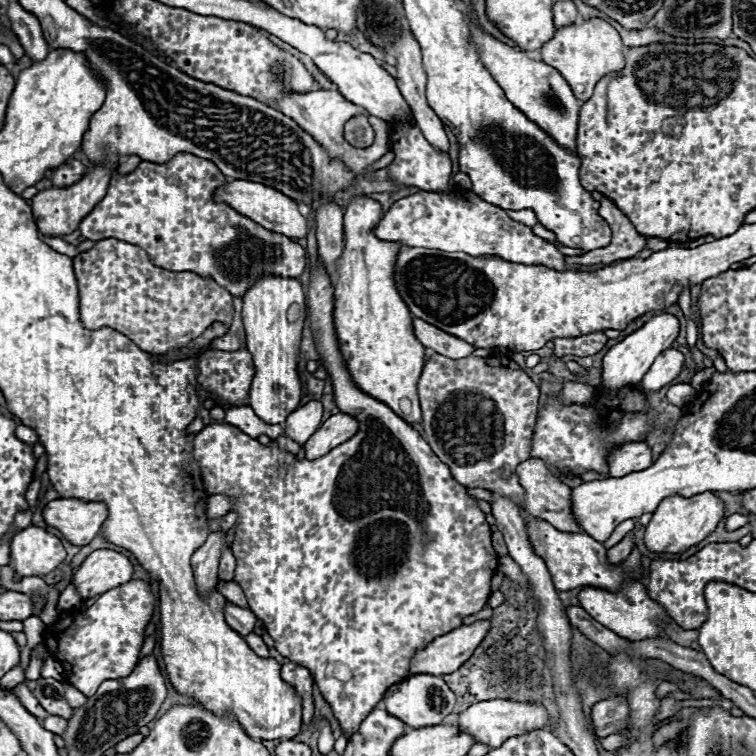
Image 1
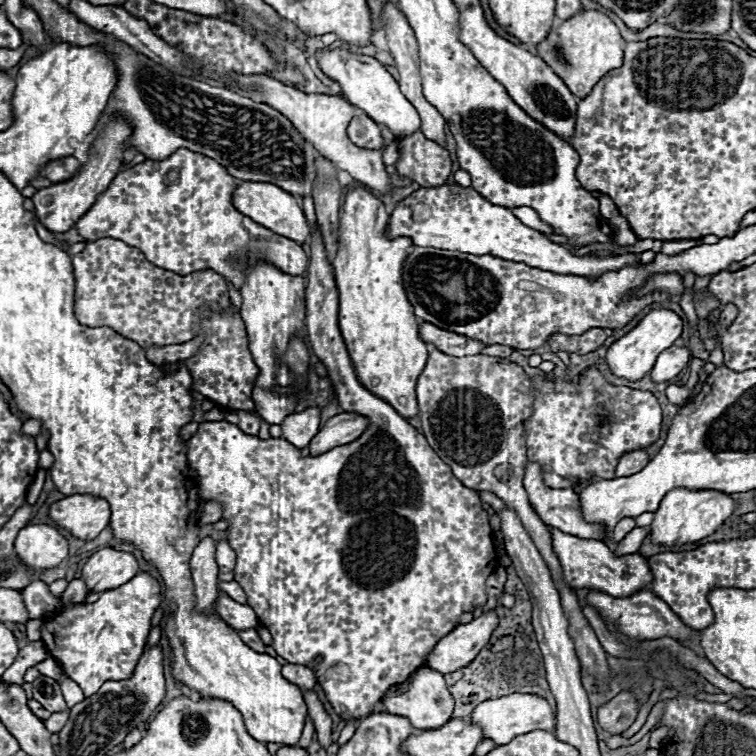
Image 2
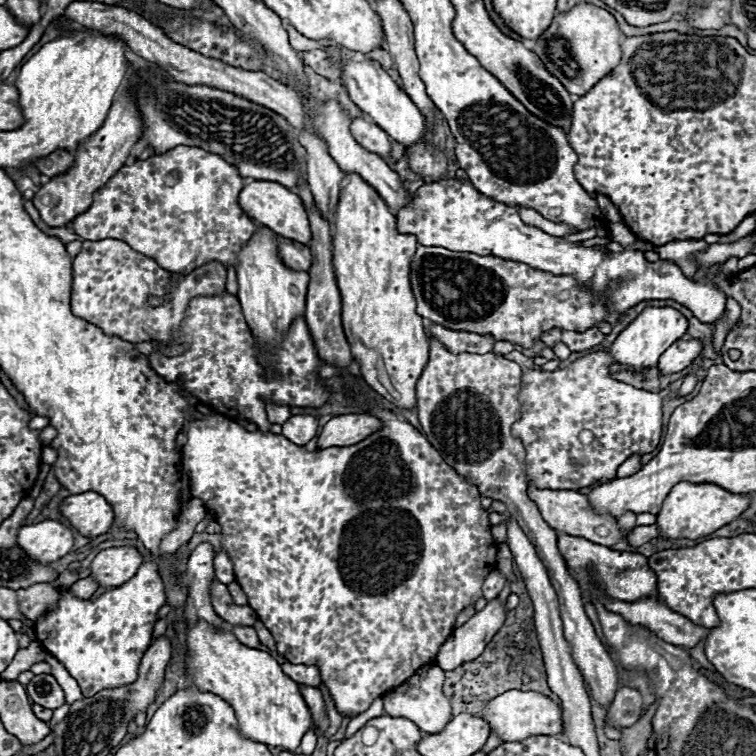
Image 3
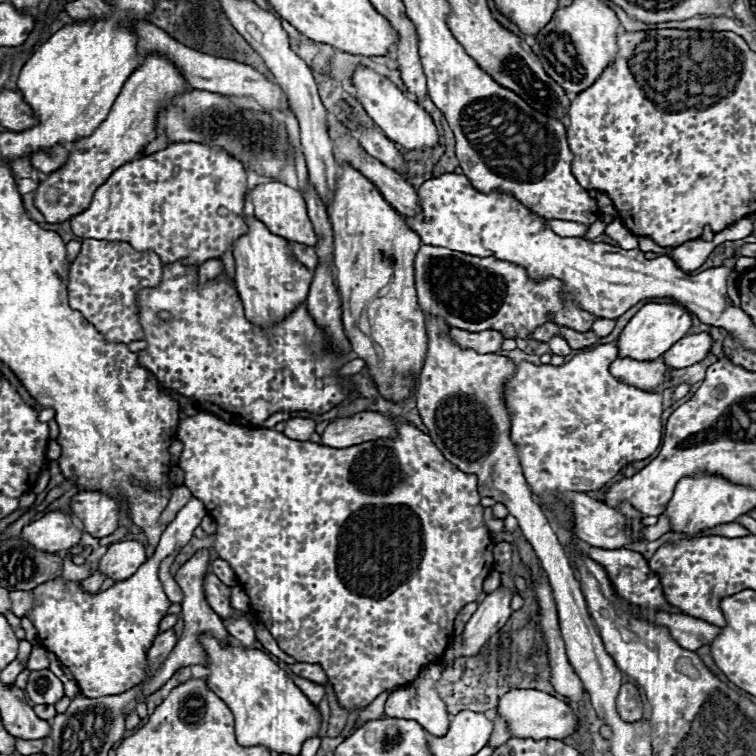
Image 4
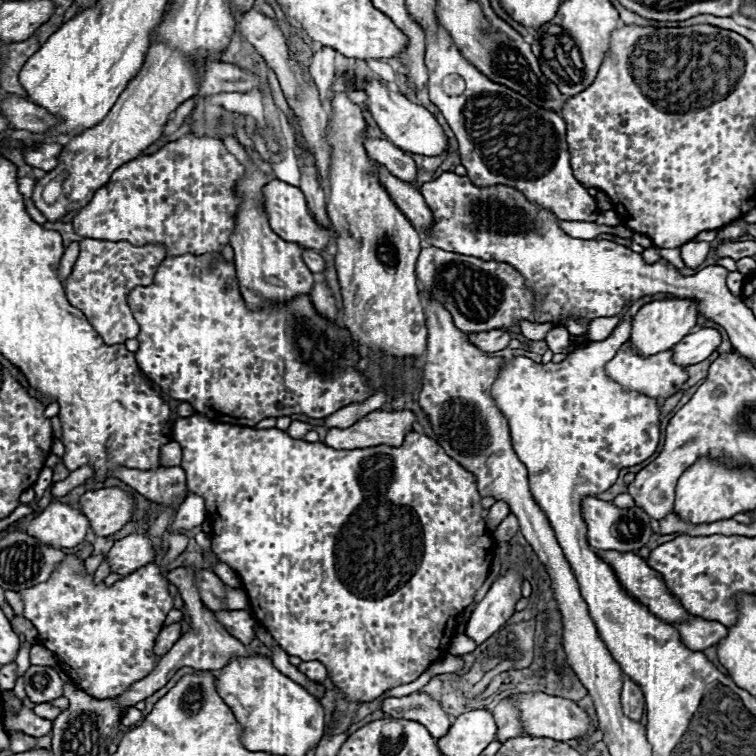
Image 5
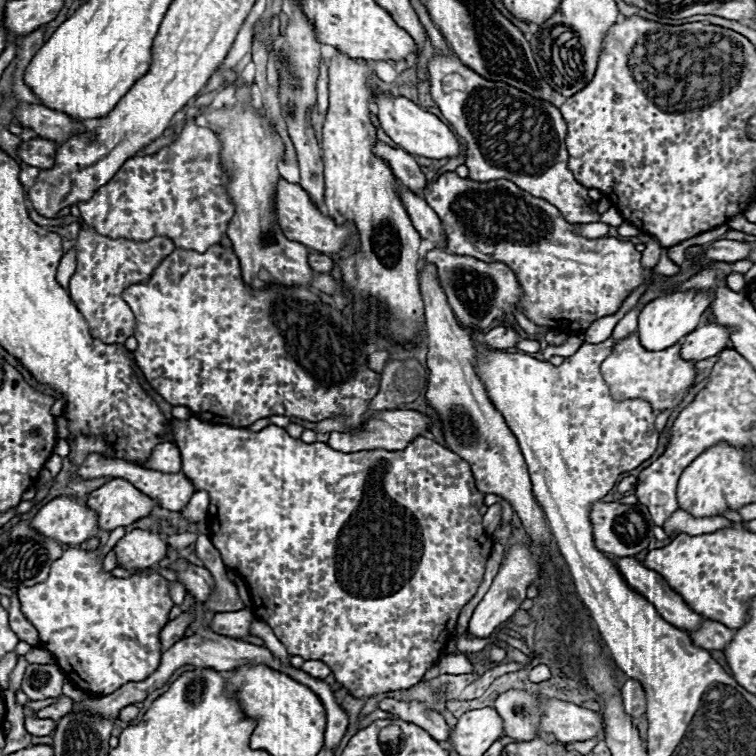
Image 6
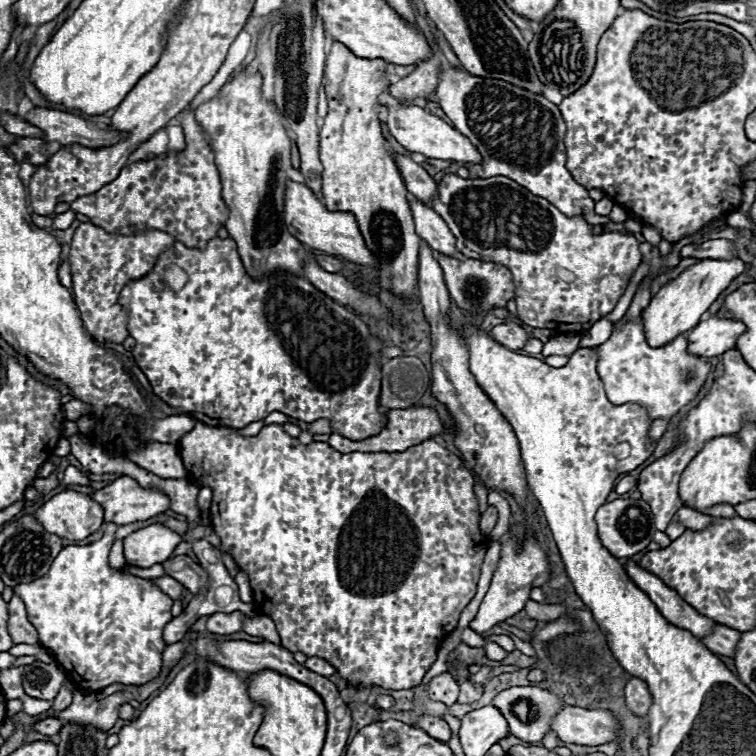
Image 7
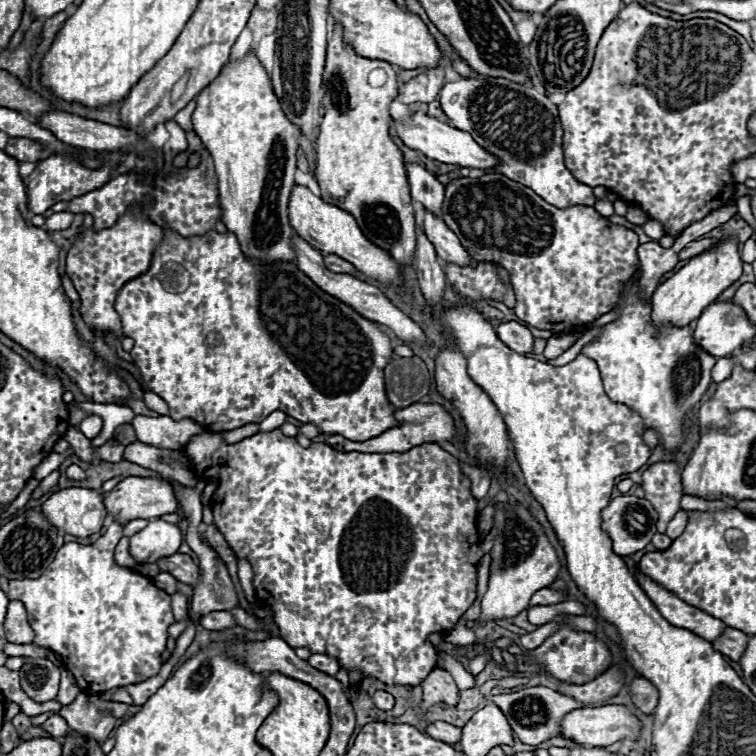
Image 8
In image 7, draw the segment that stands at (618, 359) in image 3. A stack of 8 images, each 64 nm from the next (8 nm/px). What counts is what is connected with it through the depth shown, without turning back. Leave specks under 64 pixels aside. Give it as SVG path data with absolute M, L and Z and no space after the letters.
M740 258L734 260L700 260L698 264L690 266L684 270L676 280L666 284L644 308L642 312L642 324L644 324L644 334L646 342L652 348L666 346L672 342L676 336L692 330L698 322L700 316L710 308L710 304L728 288L728 284L740 276L746 270L746 262Z

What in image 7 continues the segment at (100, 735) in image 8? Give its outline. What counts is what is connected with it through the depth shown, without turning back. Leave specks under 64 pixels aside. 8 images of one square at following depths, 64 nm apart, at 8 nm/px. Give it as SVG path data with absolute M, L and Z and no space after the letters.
M118 690L116 694L96 700L90 694L74 694L74 702L62 710L60 718L66 722L78 722L78 724L90 724L98 726L100 730L110 730L114 722L118 720L118 708L122 704L128 704L134 700L134 694L128 690Z

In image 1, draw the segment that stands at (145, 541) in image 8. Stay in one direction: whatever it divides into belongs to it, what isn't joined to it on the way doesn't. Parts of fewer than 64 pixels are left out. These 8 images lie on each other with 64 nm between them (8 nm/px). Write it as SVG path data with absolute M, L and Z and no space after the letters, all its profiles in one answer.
M94 550L72 576L72 584L82 600L100 596L106 590L126 584L132 578L132 562L114 550Z

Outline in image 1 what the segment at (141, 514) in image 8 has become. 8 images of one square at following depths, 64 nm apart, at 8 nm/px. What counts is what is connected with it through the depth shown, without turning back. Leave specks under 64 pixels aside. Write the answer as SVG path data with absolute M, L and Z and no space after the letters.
M58 498L44 506L42 516L48 526L60 530L74 546L86 546L108 516L102 502L82 502L76 498Z

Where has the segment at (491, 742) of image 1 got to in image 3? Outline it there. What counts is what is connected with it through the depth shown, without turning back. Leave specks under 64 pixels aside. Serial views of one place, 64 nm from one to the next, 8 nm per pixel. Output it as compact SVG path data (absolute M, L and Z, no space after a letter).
M508 690L494 700L490 700L482 712L478 714L482 720L488 722L490 732L496 734L502 742L518 742L518 738L528 738L530 734L546 734L558 736L562 732L562 710L554 704L548 696L538 692L522 692L522 690Z

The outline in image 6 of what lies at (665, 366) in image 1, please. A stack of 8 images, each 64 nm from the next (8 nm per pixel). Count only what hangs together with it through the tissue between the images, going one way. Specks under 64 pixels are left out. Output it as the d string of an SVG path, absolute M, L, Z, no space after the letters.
M704 324L684 336L680 356L684 360L706 360L710 356L720 354L730 342L730 328L720 324Z

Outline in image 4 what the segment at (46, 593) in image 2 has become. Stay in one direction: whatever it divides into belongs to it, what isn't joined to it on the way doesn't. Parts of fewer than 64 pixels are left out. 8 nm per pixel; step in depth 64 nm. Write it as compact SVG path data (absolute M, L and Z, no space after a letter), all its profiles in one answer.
M16 590L10 594L12 598L12 612L18 616L18 618L24 618L32 608L34 608L34 596L32 592L24 592L24 590Z

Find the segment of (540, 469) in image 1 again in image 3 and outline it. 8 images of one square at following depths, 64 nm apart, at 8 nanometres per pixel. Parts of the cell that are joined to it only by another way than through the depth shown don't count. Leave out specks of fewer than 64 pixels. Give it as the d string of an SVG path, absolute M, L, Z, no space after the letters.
M528 482L528 496L536 502L542 518L548 522L550 528L570 534L570 536L578 536L578 538L586 538L590 542L598 542L604 546L612 546L618 540L626 538L626 534L622 534L618 530L618 520L610 518L610 516L600 516L594 510L590 510L588 506L588 498L576 490L540 490L534 486L534 482Z

